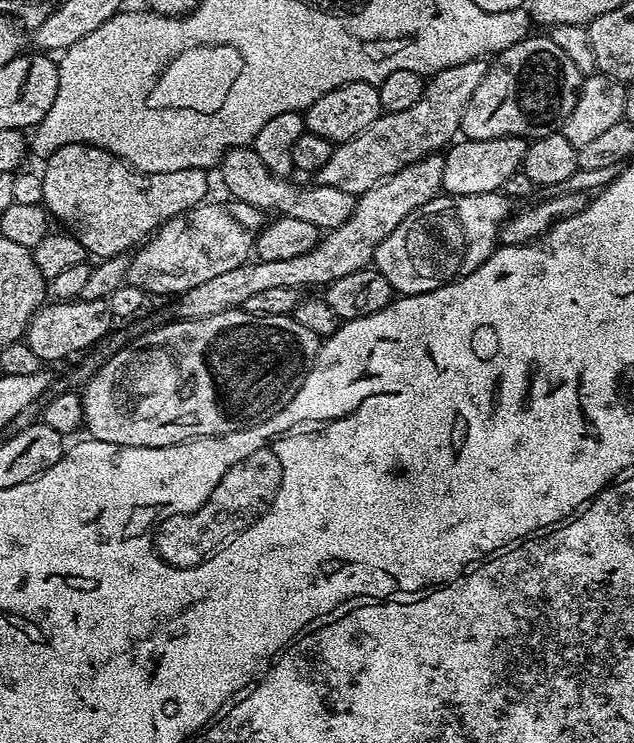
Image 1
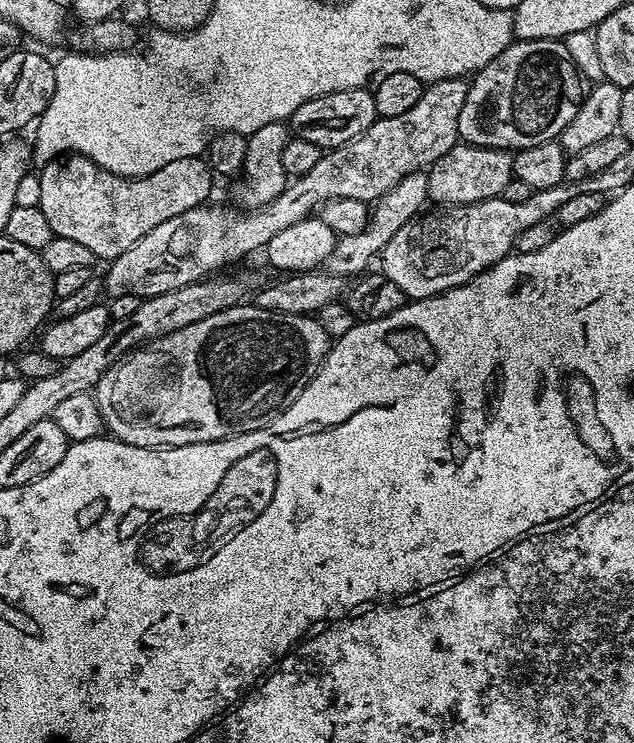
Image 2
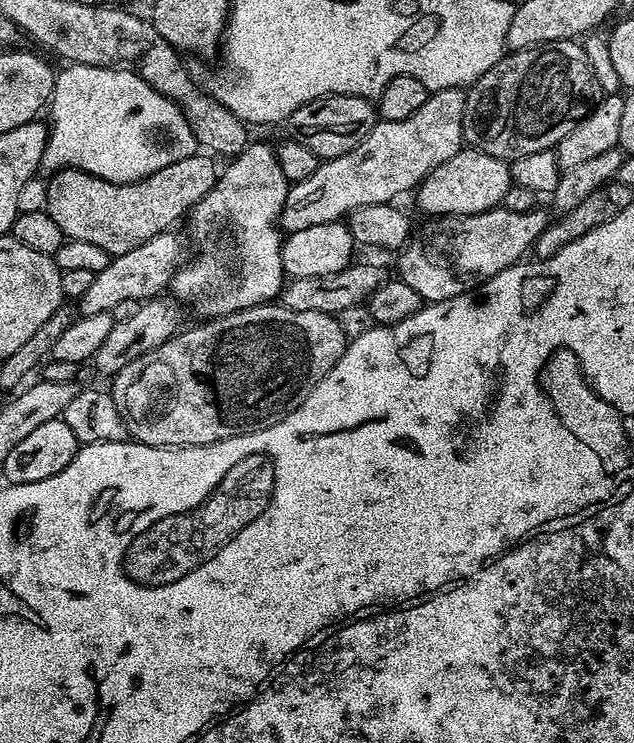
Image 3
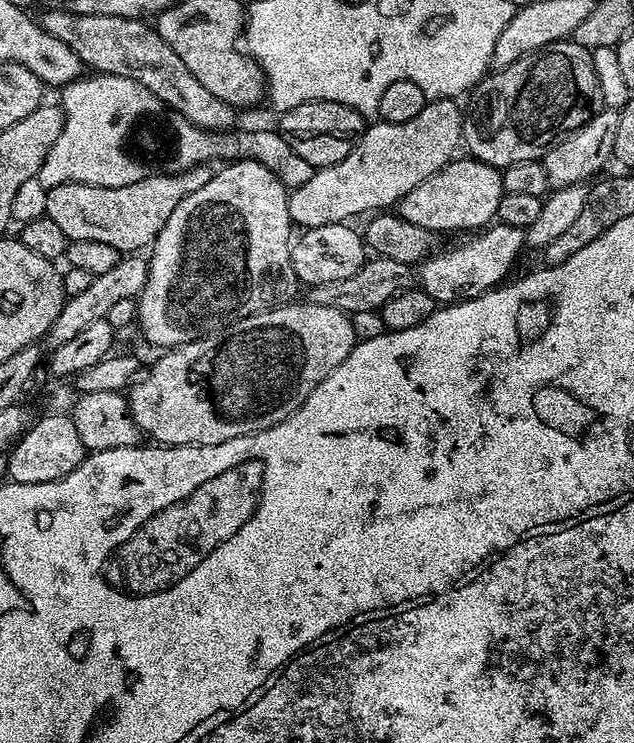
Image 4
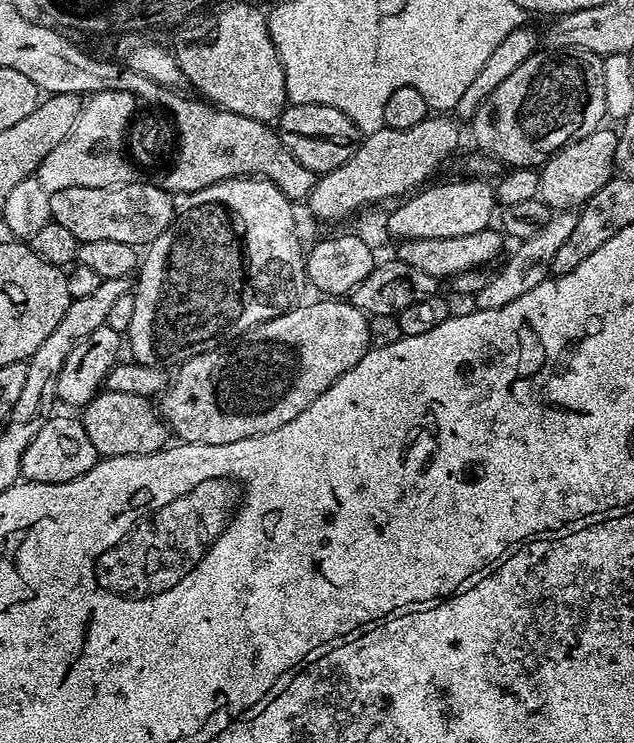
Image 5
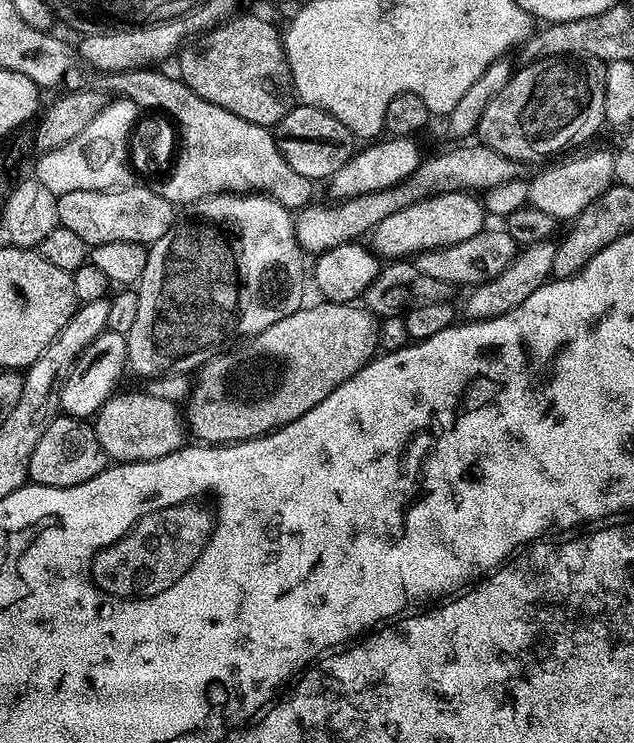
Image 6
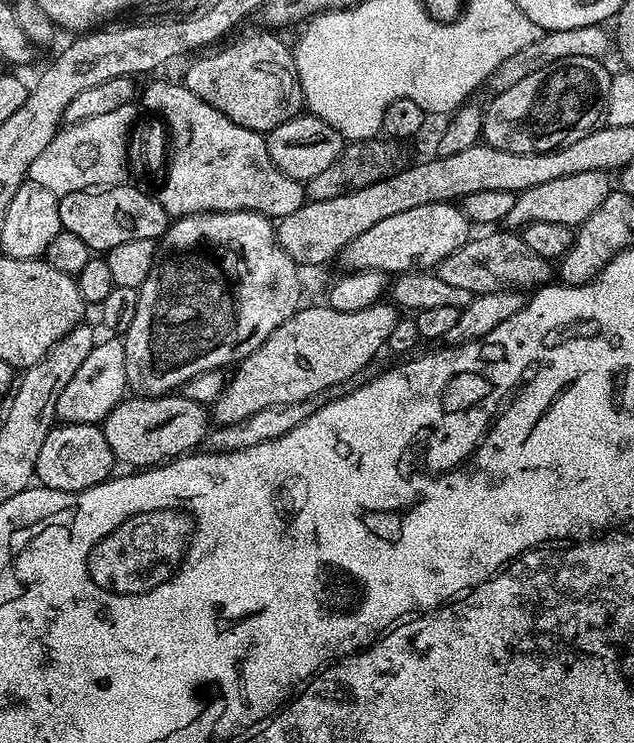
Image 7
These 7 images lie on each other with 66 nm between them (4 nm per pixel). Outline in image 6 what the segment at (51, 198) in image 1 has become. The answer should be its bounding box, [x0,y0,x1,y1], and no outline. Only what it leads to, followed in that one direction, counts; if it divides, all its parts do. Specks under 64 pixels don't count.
[56,188,174,246]

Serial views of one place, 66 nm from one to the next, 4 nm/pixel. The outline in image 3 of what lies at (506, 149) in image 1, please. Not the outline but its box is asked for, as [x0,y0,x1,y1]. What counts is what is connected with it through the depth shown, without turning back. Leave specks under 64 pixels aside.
[415,147,512,218]

